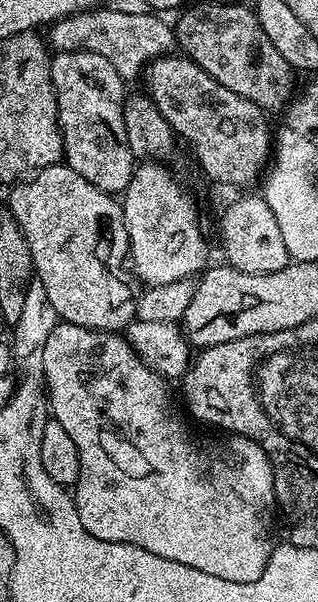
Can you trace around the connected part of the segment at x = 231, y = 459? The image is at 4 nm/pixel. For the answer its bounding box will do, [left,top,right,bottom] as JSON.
[43,322,277,581]

